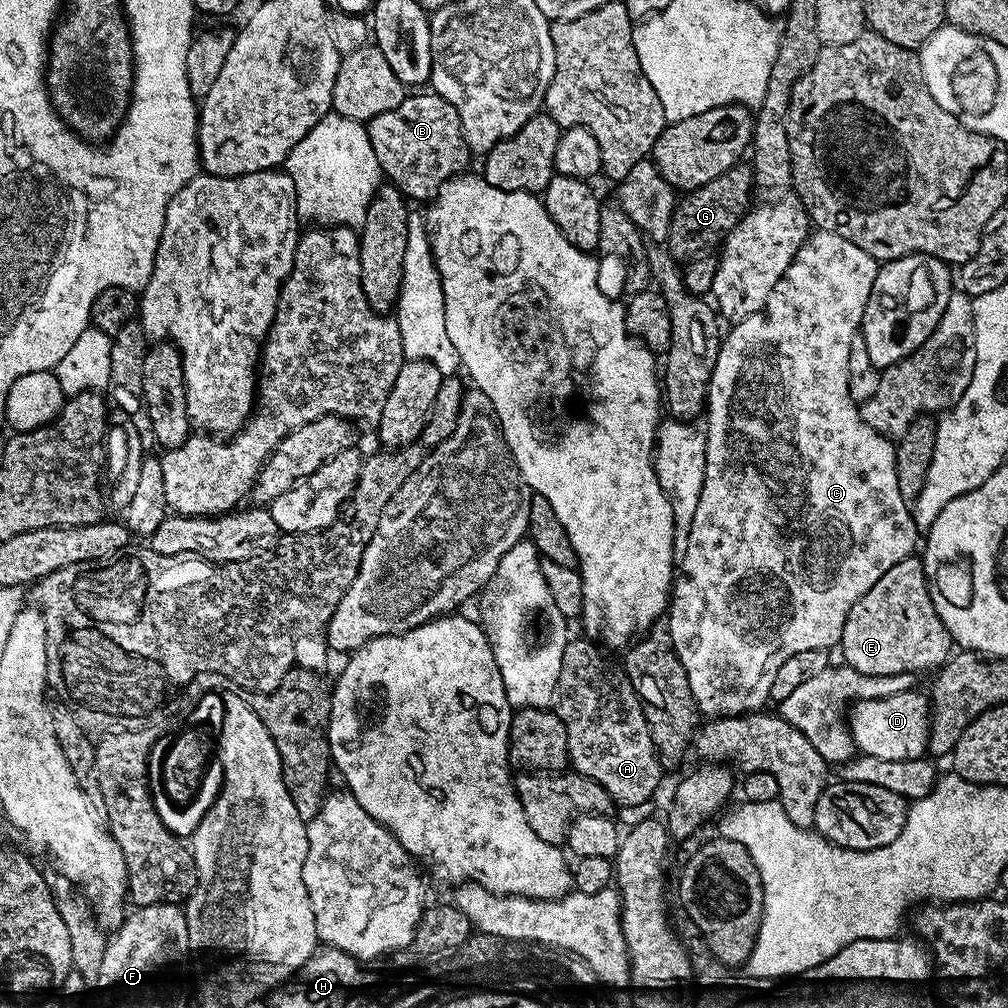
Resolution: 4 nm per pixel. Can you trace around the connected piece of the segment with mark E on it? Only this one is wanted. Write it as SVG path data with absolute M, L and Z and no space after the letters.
M919 555L907 556L890 566L890 570L854 602L850 614L846 614L846 626L842 626L838 652L844 655L843 663L847 667L867 676L931 673L948 663L954 652L954 641L946 626L942 626L938 610L934 610L928 575Z

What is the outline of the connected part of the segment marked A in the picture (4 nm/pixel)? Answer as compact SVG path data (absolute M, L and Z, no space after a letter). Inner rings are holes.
M579 639L564 644L562 674L558 674L554 701L554 711L566 726L571 767L600 783L613 802L621 801L628 808L644 804L655 794L662 769L646 726L644 708L623 671L615 672L591 639Z

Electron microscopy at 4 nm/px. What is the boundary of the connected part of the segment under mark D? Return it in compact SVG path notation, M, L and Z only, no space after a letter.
M919 690L899 692L881 700L861 700L850 712L852 740L863 755L874 758L921 759L928 752L929 727L930 700Z

